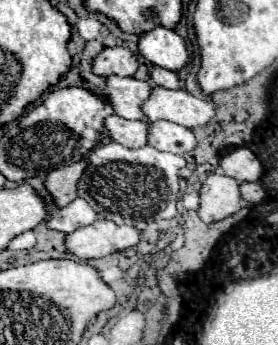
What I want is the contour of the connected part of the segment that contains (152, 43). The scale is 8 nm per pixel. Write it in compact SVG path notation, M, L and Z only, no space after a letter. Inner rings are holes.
M156 27L140 35L138 53L152 65L158 65L170 71L182 69L188 61L184 39L166 27Z

